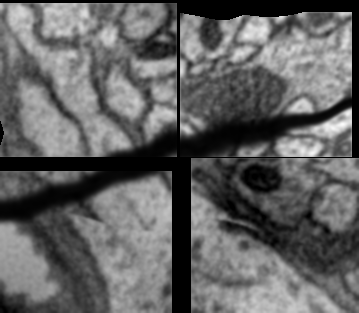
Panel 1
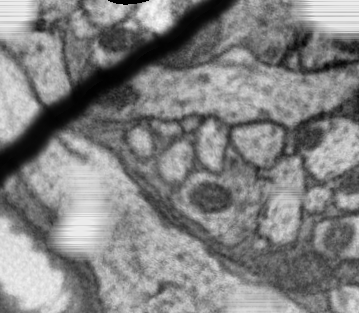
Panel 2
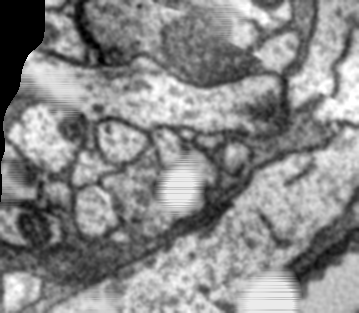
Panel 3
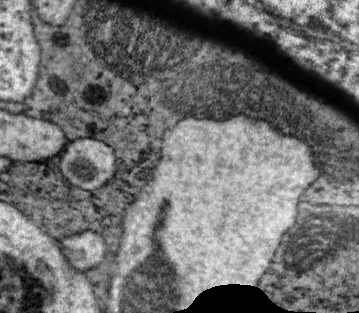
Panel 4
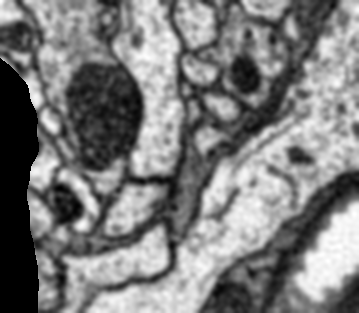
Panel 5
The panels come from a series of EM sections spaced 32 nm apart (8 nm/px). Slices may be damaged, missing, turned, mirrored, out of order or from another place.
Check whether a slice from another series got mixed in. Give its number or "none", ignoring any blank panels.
4

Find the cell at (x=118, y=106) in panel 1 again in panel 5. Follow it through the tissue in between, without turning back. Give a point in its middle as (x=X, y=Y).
(x=136, y=204)

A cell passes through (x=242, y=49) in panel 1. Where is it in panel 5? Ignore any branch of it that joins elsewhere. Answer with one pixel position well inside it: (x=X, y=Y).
(x=50, y=121)

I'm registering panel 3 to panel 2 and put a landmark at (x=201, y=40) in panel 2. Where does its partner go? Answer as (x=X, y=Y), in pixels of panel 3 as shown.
(x=179, y=51)

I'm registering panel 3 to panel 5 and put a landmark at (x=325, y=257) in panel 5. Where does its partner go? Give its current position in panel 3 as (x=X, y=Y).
(x=352, y=275)

